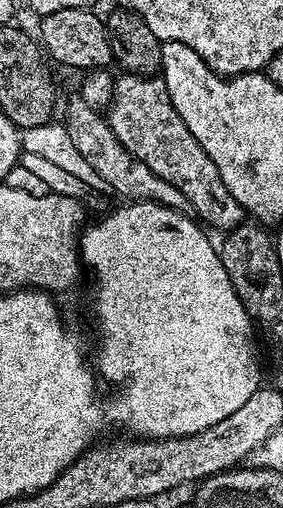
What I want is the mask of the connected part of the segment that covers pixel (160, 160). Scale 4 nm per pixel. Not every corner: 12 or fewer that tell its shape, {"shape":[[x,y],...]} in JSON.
{"shape":[[121,73],[106,117],[205,227],[245,221],[163,77]]}

